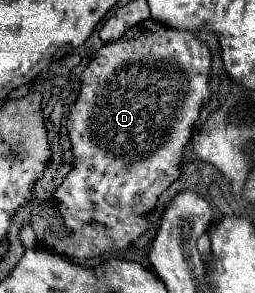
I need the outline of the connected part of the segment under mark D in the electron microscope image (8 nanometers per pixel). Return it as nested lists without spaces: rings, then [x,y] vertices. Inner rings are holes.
[[[144,20],[110,46],[126,48],[122,48],[120,58],[110,50],[88,64],[82,72],[80,94],[68,114],[74,172],[70,172],[56,190],[56,198],[62,202],[62,216],[72,234],[46,236],[50,250],[64,254],[66,258],[92,258],[104,250],[100,244],[110,244],[110,252],[124,250],[146,230],[144,216],[154,210],[158,196],[178,178],[182,152],[190,140],[194,122],[198,120],[200,106],[210,98],[210,50],[194,34],[164,26],[156,20]]]

